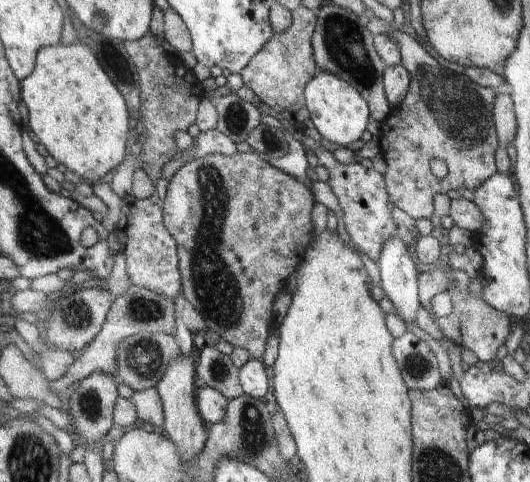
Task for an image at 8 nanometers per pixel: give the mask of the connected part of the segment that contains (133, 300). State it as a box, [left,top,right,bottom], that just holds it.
[48,285,176,396]

